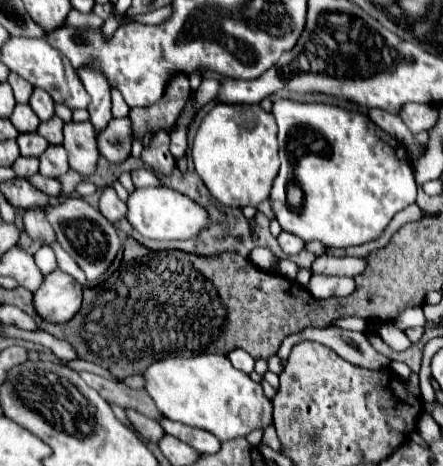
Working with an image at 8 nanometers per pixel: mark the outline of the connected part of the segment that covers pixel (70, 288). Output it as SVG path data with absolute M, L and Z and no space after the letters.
M61 269L45 275L45 283L35 291L37 313L51 323L67 323L81 309L83 287Z

